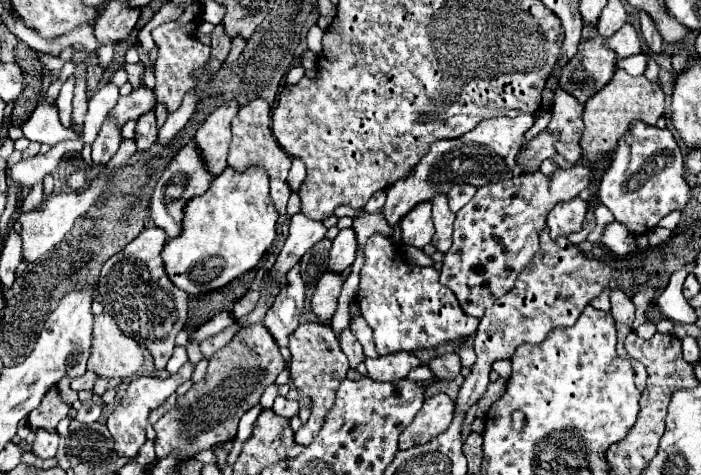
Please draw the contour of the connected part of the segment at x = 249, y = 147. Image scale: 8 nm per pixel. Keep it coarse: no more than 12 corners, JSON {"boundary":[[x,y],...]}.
{"boundary":[[260,96],[232,120],[228,166],[264,168],[280,216],[290,196],[290,156],[274,138]]}

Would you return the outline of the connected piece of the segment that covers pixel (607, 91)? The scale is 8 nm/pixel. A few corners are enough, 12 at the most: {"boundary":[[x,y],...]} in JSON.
{"boundary":[[616,68],[584,104],[584,158],[612,152],[632,120],[656,124],[664,90]]}

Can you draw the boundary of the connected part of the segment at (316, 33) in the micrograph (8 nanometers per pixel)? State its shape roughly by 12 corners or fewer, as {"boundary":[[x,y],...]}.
{"boundary":[[314,24],[308,30],[308,48],[322,52],[322,28]]}

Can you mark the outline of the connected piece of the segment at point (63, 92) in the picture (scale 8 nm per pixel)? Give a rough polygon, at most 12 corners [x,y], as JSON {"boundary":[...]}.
{"boundary":[[75,75],[62,85],[55,105],[60,121],[70,128]]}

